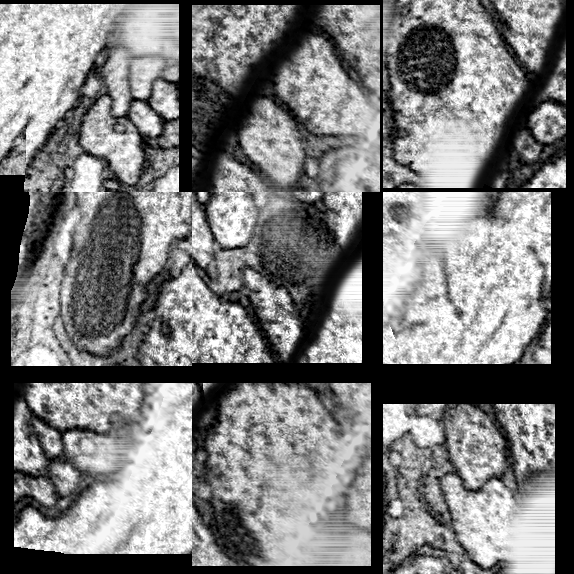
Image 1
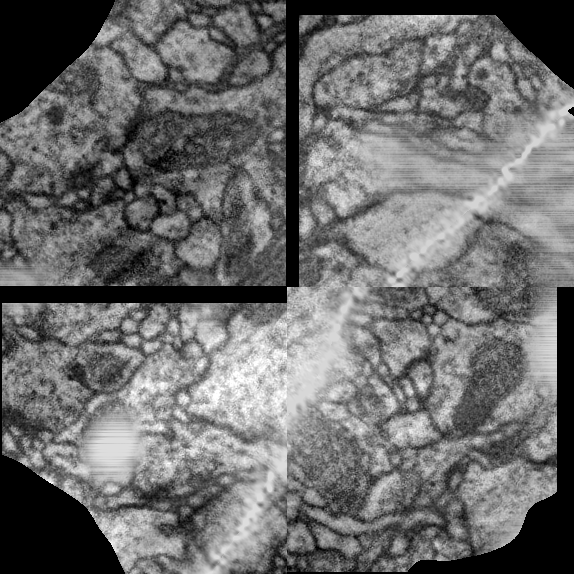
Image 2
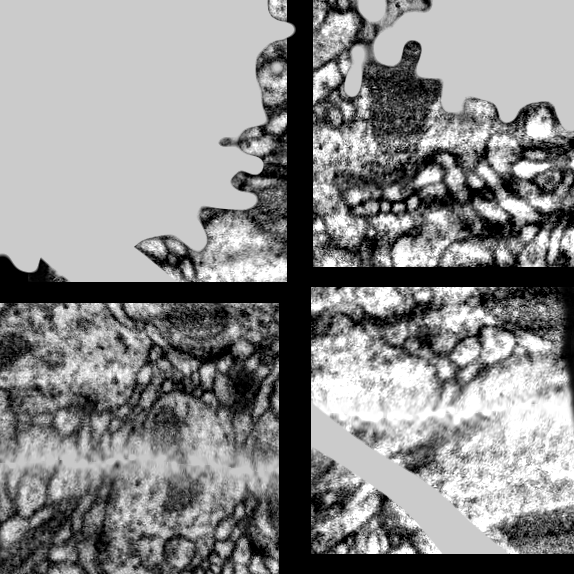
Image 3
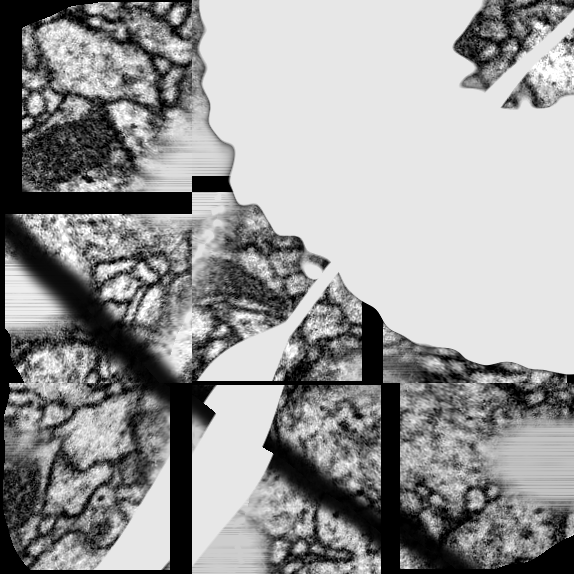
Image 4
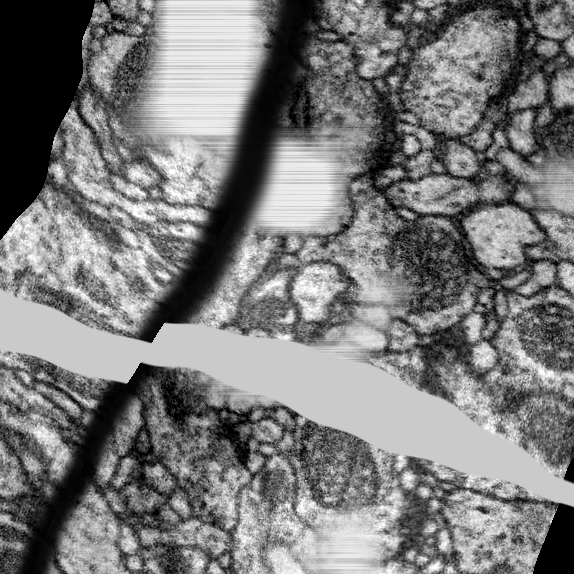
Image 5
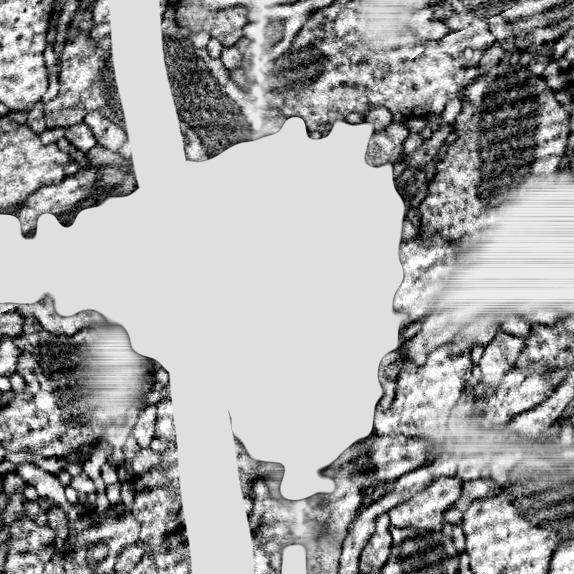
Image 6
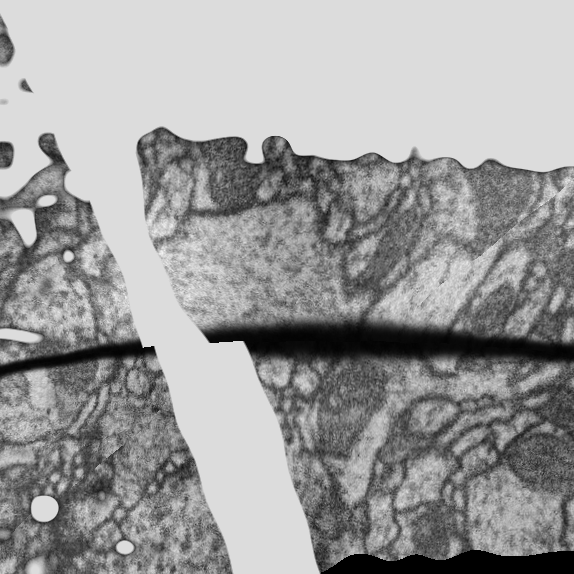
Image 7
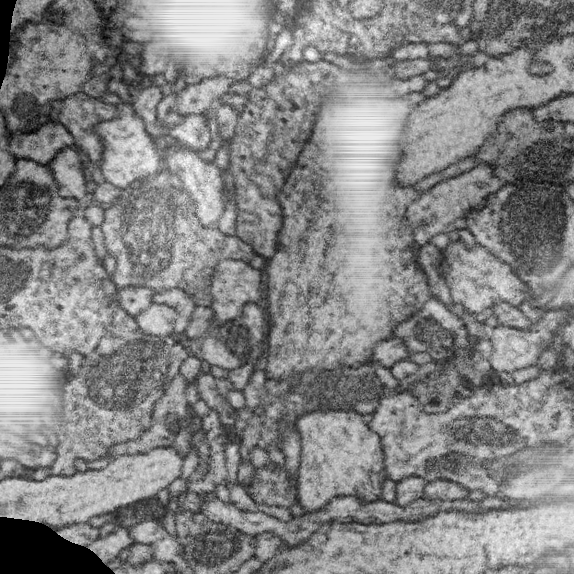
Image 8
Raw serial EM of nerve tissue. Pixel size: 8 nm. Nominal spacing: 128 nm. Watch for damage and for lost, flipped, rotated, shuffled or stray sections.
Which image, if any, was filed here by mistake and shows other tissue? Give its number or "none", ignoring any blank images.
1

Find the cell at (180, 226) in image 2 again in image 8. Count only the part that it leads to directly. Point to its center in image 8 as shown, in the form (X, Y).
(158, 320)

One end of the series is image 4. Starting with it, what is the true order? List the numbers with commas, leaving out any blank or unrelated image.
4, 3, 6, 7, 2, 5, 8

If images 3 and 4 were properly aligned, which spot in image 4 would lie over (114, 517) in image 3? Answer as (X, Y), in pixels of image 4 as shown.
(334, 375)

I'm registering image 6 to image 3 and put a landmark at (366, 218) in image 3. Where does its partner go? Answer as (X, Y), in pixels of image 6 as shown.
(55, 503)

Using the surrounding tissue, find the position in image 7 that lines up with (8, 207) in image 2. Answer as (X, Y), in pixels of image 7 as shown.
(120, 511)

